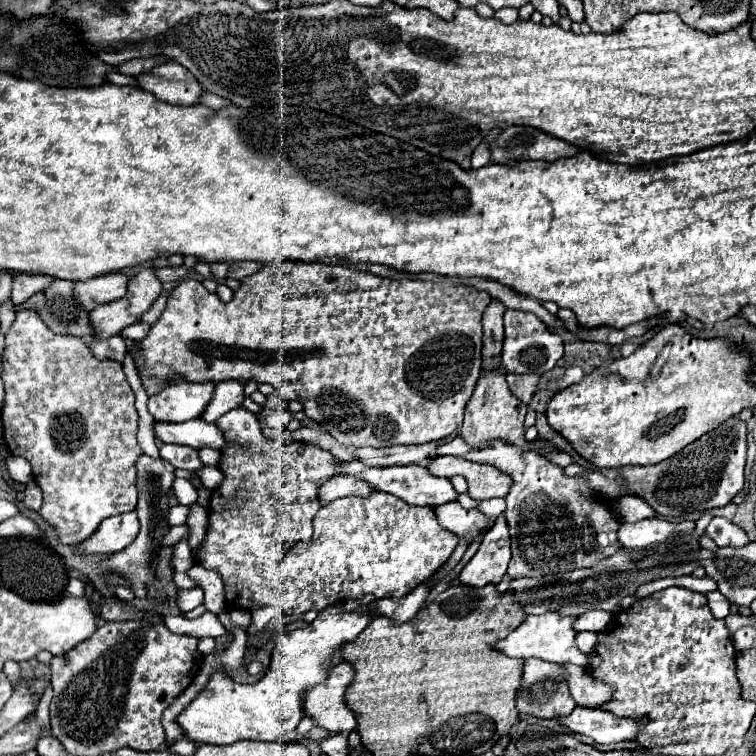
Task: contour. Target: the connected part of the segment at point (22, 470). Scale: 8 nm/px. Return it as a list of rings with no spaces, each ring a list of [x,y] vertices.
[[[10,455],[6,459],[6,467],[8,467],[8,473],[14,481],[18,483],[30,483],[32,481],[32,471],[30,471],[30,465],[22,459],[22,457],[14,457]]]

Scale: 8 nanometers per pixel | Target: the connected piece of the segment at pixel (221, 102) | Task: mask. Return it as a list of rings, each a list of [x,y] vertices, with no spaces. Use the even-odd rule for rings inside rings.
[[[206,91],[206,95],[204,95],[204,99],[200,99],[200,101],[202,101],[202,105],[206,105],[206,107],[210,107],[210,109],[220,109],[220,107],[230,105],[228,99],[220,99],[218,95],[212,95],[212,93],[208,93],[208,91]]]

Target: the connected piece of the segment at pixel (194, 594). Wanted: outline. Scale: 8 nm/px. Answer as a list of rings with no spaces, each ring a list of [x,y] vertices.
[[[192,587],[192,589],[178,589],[176,603],[182,613],[192,611],[194,607],[204,603],[204,589],[202,587]]]

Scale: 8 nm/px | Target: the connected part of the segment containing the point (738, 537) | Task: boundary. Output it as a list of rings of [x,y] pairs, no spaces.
[[[714,517],[706,529],[706,535],[712,537],[718,547],[744,547],[750,541],[738,525],[724,517]]]

